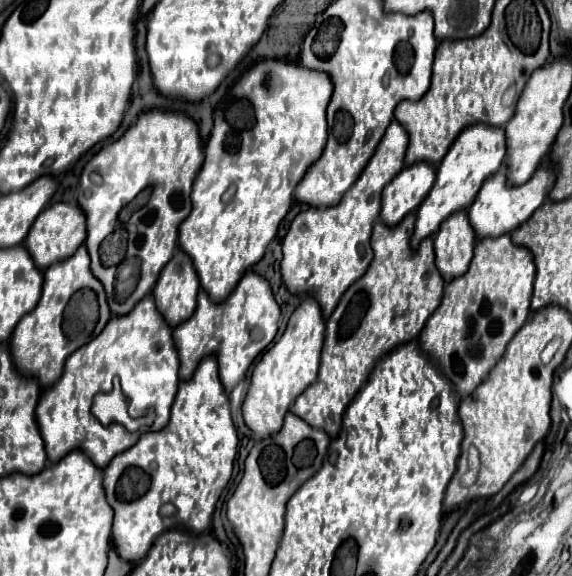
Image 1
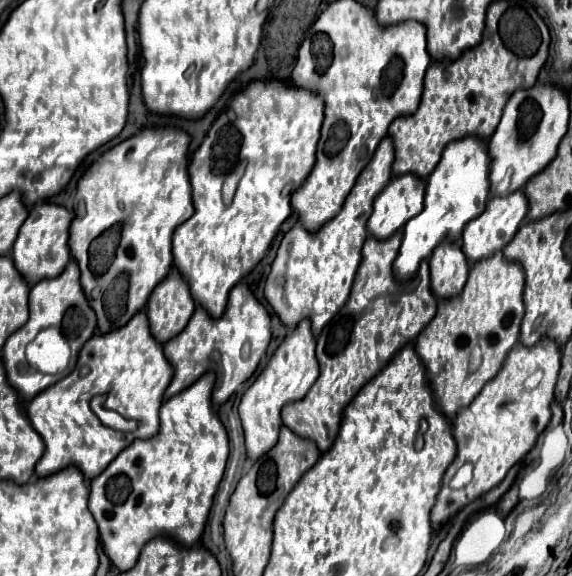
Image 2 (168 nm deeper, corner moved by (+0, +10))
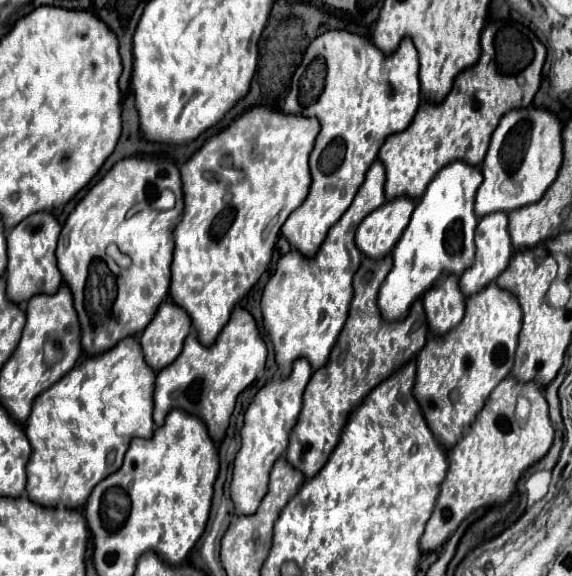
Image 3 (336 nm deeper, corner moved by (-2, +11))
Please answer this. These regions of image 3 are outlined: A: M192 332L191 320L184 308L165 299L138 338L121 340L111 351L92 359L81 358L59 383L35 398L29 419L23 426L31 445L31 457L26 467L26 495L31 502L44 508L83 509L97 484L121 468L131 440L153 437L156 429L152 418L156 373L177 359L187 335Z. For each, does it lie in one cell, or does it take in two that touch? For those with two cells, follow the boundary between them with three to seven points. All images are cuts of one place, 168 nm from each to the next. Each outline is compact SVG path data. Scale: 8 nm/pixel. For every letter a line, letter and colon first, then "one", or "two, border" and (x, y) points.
A: two, border (137, 338), (144, 362), (155, 373)

